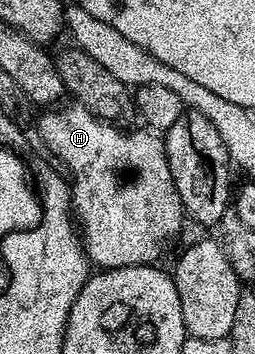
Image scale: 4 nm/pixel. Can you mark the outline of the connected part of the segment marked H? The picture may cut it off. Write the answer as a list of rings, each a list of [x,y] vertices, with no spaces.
[[[77,104],[59,105],[57,108],[50,108],[45,111],[46,114],[38,122],[38,130],[42,133],[42,138],[46,141],[46,146],[66,165],[65,173],[68,175],[70,183],[70,197],[72,199],[72,214],[76,219],[77,229],[80,231],[80,241],[83,250],[86,251],[87,259],[98,270],[115,270],[116,268],[124,268],[125,266],[149,266],[157,263],[158,257],[162,254],[162,249],[177,236],[182,230],[182,218],[184,222],[184,211],[182,209],[182,201],[176,192],[176,184],[172,180],[172,172],[170,165],[166,159],[166,143],[157,133],[151,132],[149,129],[130,130],[125,134],[125,129],[119,128],[117,125],[103,122],[102,119],[96,117],[92,112],[88,112],[88,108]]]

